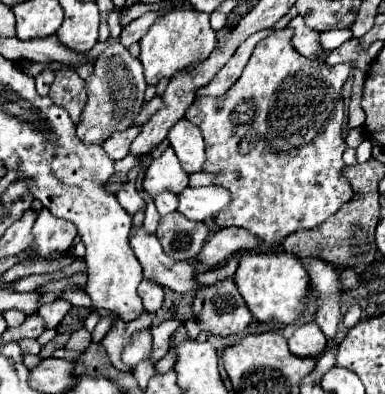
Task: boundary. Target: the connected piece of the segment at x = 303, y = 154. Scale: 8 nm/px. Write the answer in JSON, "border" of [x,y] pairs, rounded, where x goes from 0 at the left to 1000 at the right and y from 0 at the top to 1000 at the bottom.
{"border":[[[756,66],[709,76],[704,91],[662,117],[626,198],[579,244],[512,249],[481,284],[481,299],[522,325],[538,365],[538,411],[527,431],[569,442],[558,467],[595,477],[605,492],[605,513],[564,543],[558,563],[574,579],[642,579],[688,619],[719,619],[782,579],[797,584],[834,569],[922,497],[891,442],[896,416],[886,401],[896,381],[896,355],[886,345],[896,294],[886,223],[906,198],[912,162],[875,162],[860,173],[860,198],[823,198],[844,162],[787,147],[761,122],[756,91]]]}

